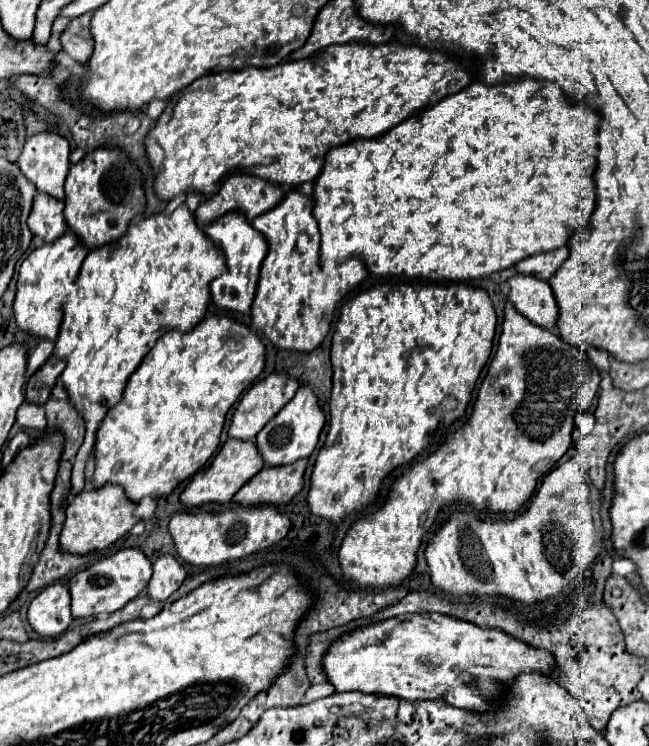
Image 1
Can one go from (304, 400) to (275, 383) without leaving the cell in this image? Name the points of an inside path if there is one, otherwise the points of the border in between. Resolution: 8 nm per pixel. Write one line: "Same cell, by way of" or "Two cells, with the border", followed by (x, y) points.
Two cells, with the border (255, 441), (258, 432), (288, 402), (294, 399), (301, 385)

